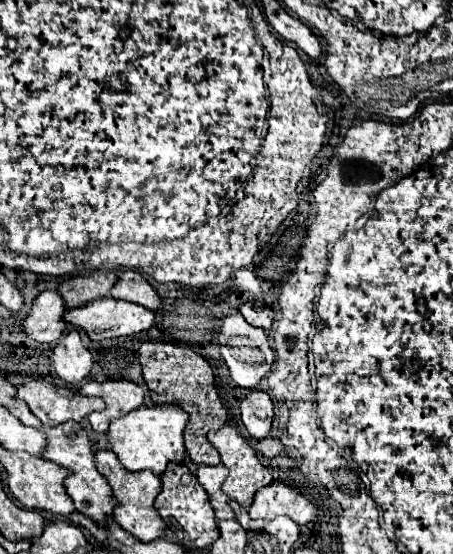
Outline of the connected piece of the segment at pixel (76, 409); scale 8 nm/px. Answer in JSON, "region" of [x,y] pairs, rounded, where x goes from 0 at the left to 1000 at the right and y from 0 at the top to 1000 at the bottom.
{"region":[[[71,686],[40,700],[40,718],[53,722],[75,751],[102,769],[124,769],[150,758],[177,762],[208,740],[230,736],[225,718],[190,718],[150,700],[115,697],[97,686]]]}

